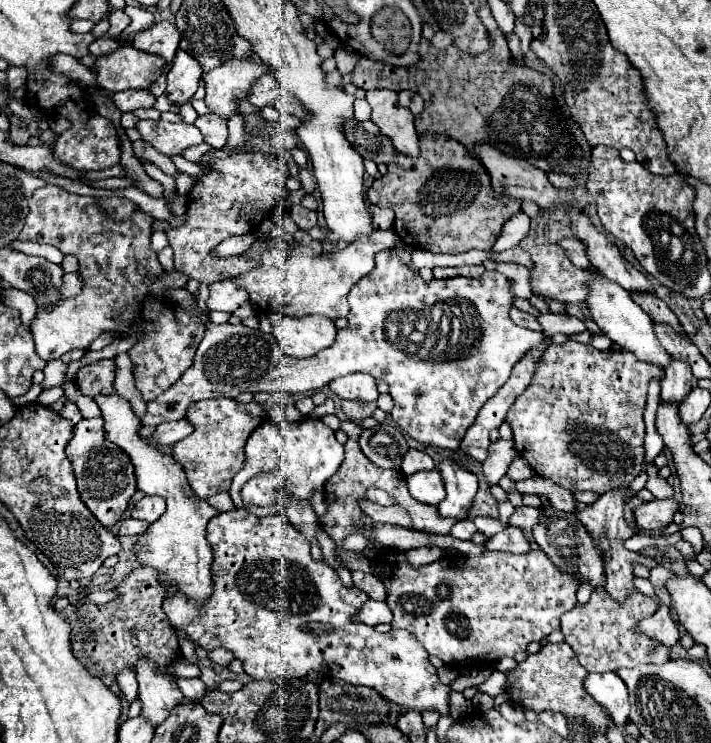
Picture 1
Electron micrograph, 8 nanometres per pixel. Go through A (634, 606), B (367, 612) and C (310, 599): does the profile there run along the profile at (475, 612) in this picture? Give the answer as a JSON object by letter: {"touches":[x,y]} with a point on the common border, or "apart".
{"A":{"touches":[564,613]},"B":{"touches":[390,610]},"C":{"touches":[415,638]}}

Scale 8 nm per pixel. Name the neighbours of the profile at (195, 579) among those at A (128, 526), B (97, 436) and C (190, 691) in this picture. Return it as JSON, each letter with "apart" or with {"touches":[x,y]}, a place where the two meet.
{"A":{"touches":[145,529]},"B":{"touches":[122,449]},"C":"apart"}

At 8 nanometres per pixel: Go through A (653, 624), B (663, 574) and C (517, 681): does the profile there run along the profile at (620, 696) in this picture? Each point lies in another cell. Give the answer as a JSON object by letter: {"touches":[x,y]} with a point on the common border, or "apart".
{"A":"apart","B":"apart","C":{"touches":[590,694]}}

